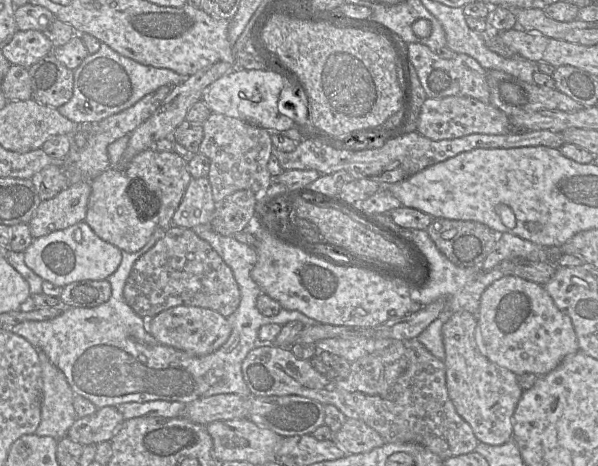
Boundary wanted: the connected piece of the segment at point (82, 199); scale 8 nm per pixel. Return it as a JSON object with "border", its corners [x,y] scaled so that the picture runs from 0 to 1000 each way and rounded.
{"border":[[[152,391],[115,397],[92,423],[70,431],[47,483],[57,513],[142,472]]]}

